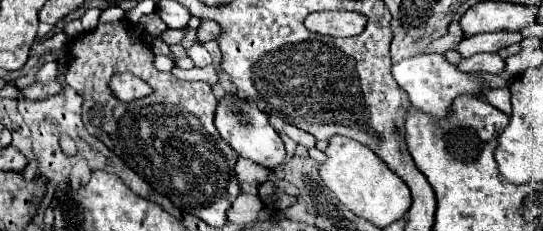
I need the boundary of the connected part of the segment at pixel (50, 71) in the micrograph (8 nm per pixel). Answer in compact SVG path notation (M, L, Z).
M53 61L53 63L47 63L47 65L41 67L41 71L37 73L37 81L39 81L39 83L47 83L47 81L53 81L57 75L59 75L57 63Z

